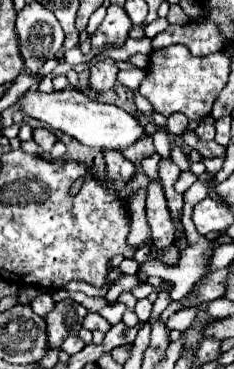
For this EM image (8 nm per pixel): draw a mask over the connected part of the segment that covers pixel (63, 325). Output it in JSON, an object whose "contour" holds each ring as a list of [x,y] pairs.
{"contour":[[[73,300],[57,302],[55,310],[45,316],[47,348],[59,348],[67,336],[79,334],[85,314],[87,314],[87,308]]]}

